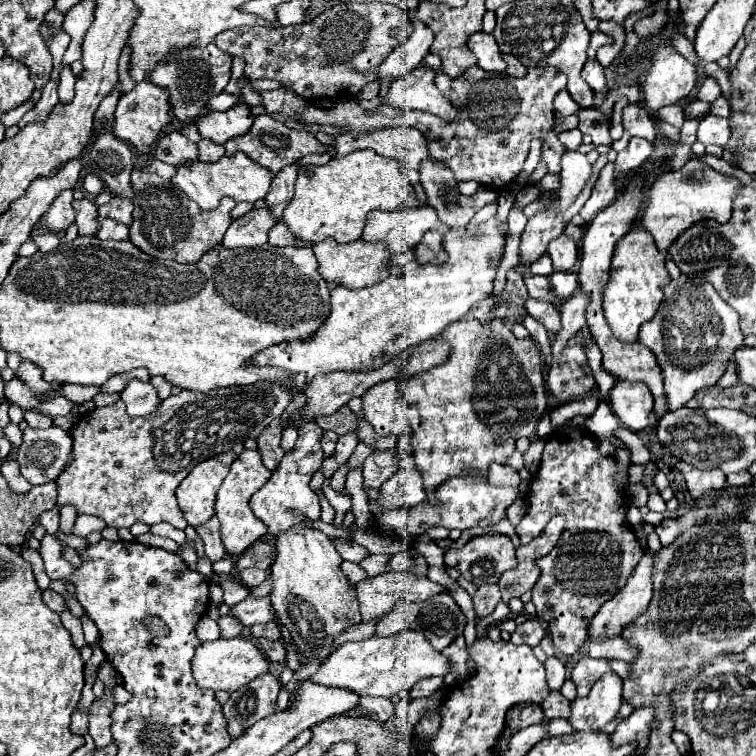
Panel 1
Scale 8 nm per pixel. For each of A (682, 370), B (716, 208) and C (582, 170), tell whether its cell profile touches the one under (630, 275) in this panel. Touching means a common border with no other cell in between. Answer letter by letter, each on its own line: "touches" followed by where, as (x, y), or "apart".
A: touches (655, 311)
B: touches (652, 239)
C: apart

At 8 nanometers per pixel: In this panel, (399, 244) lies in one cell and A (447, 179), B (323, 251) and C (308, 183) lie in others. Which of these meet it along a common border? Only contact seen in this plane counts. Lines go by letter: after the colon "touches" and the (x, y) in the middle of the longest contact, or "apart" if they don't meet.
A: touches (439, 218)
B: touches (377, 243)
C: touches (374, 210)

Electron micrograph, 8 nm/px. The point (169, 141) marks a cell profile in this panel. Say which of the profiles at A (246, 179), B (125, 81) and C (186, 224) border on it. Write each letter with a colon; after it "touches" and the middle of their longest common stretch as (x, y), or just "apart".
A: touches (187, 162)
B: apart
C: touches (163, 161)

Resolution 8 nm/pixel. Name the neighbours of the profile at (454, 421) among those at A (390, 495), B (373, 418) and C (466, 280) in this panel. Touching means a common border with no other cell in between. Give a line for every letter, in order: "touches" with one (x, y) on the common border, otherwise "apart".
A: touches (422, 480)
B: touches (406, 408)
C: touches (447, 325)

